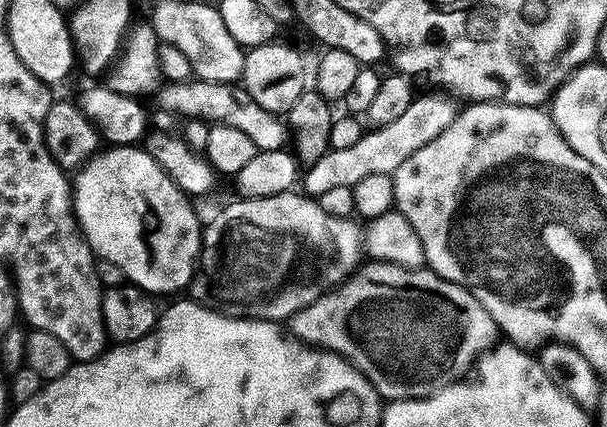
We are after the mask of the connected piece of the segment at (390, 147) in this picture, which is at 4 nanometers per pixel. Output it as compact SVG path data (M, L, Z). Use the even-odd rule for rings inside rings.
M425 94L422 98L421 95L414 97L407 112L403 112L403 116L397 117L396 120L391 120L391 124L378 126L362 133L361 138L355 140L355 144L351 144L351 148L339 148L326 152L308 167L309 172L306 176L304 173L304 193L316 196L327 192L330 188L352 187L359 184L359 180L363 180L363 176L393 175L399 168L399 164L403 164L403 160L407 160L407 156L419 152L419 148L423 148L431 140L435 140L435 136L439 136L439 132L443 132L443 128L450 126L453 119L457 117L458 107L453 107L454 103L448 97L440 97L436 98L433 94Z

